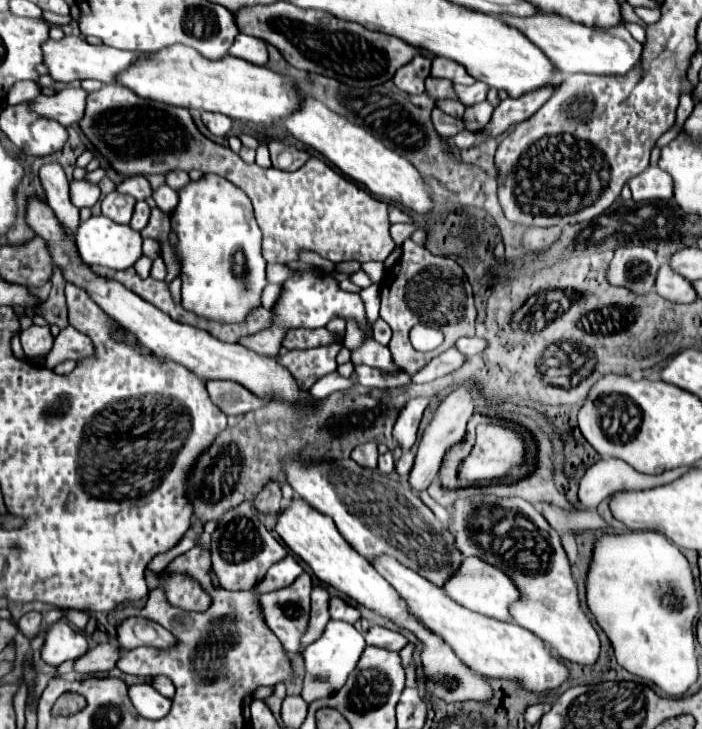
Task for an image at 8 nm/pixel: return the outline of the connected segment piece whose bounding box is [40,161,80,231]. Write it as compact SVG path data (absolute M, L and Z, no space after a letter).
M58 161L46 163L40 167L40 181L46 193L46 203L54 211L54 215L72 231L80 225L78 207L70 201L70 181L64 175L64 169Z

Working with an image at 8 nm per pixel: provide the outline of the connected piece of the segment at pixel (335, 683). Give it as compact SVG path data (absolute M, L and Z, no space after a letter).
M330 621L322 637L310 643L302 653L306 665L304 679L302 679L302 699L306 703L312 703L324 697L332 697L346 683L348 675L354 671L364 647L366 647L364 637L360 631L354 629L354 625L344 621Z

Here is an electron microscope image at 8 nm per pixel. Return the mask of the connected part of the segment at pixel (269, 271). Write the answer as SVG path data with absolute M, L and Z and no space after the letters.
M274 263L274 265L268 265L268 267L266 267L266 277L268 277L270 283L284 283L284 281L288 281L290 277L294 277L294 269L290 269L290 267L286 267L286 265Z

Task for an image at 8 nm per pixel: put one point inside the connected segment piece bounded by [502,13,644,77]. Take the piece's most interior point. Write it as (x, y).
(574, 48)

